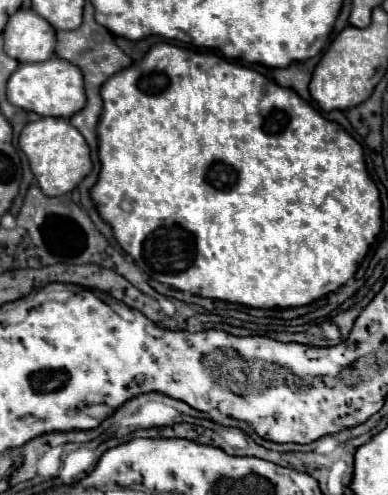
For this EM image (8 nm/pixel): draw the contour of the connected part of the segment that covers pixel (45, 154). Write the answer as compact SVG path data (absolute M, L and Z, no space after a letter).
M43 117L39 121L27 123L19 135L19 147L27 155L31 173L35 175L41 191L49 197L69 193L91 171L89 147L83 135L75 127L71 127L67 119Z

